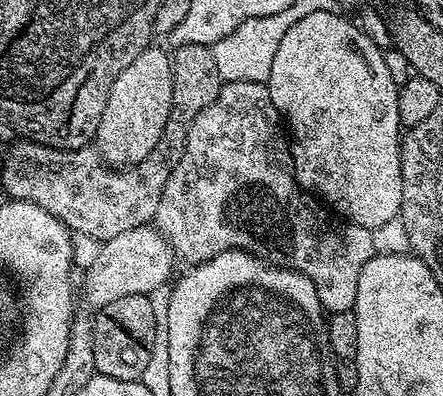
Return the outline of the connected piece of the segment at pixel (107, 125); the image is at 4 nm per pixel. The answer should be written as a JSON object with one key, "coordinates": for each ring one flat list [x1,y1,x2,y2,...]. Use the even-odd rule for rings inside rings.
{"coordinates":[[136,64,121,71,121,76,117,76,117,80,113,80,113,88,109,88,109,100,105,100,105,112,101,112,101,124,97,124,97,132,93,139,94,149,99,149,99,154,111,166,139,166,155,149,159,146,159,141,163,138,163,129,170,123,173,118,173,107,171,104,171,66,143,66,144,64]]}

